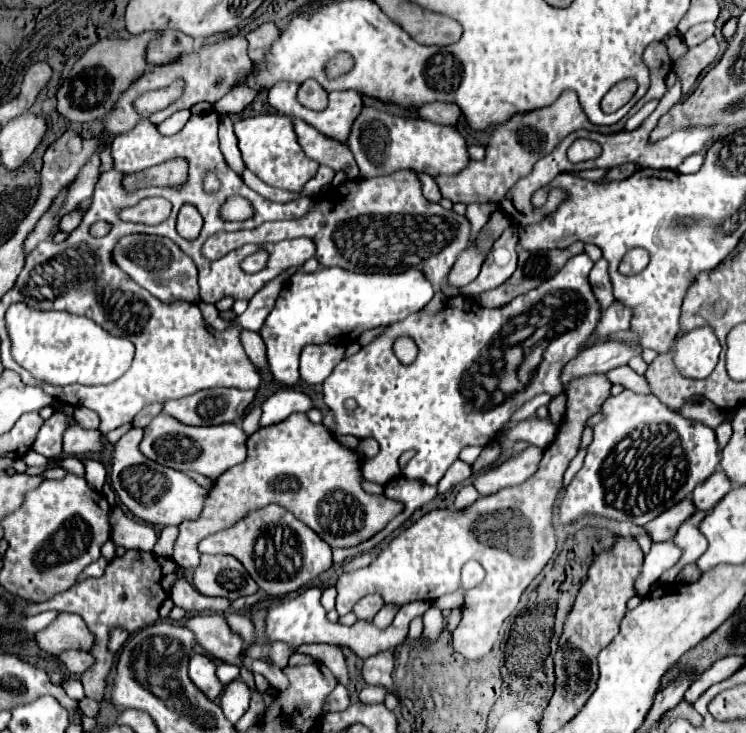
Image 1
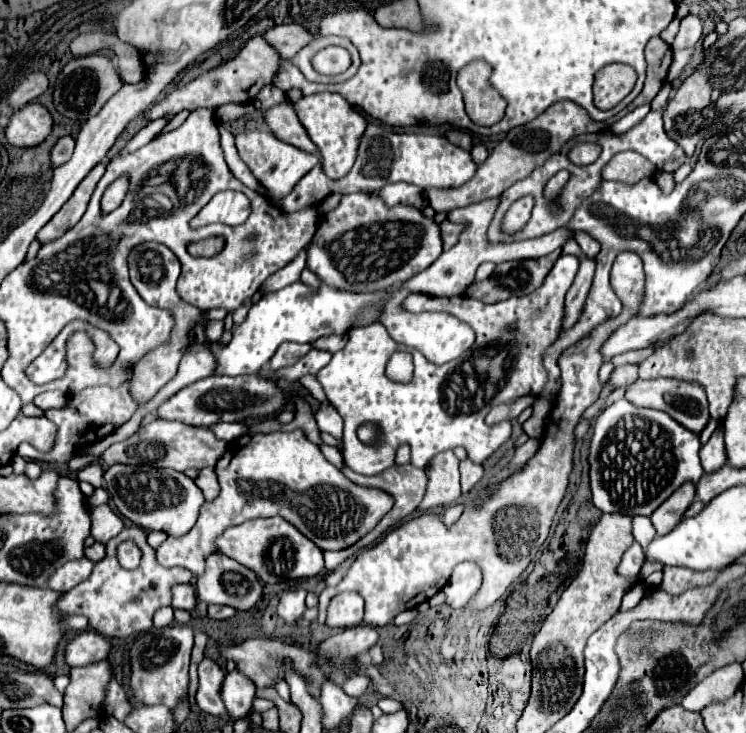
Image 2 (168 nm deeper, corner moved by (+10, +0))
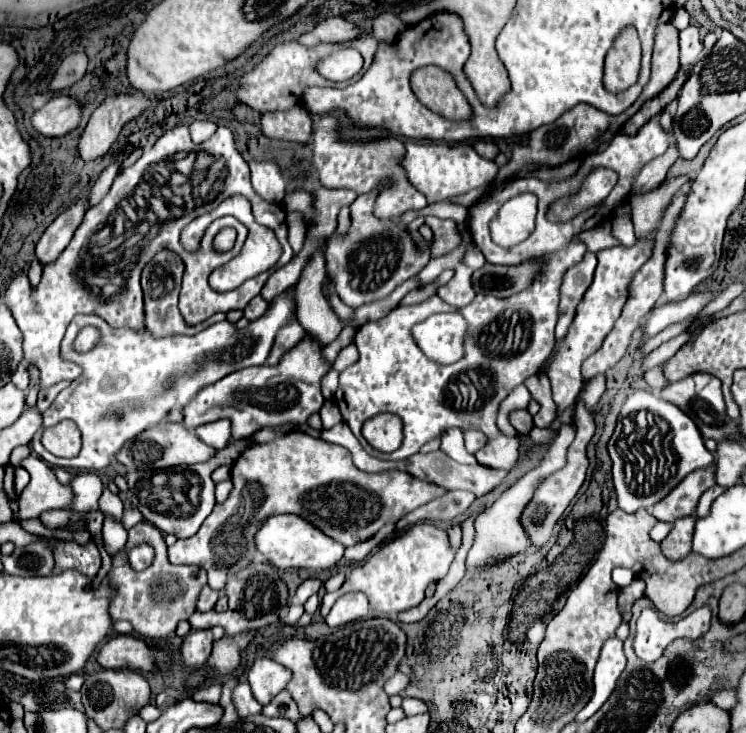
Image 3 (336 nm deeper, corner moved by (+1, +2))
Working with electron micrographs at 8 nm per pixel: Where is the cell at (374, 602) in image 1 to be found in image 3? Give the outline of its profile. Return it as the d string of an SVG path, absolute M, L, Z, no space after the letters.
M357 591L357 593L347 593L339 597L325 621L329 627L341 627L341 625L347 625L359 619L367 619L367 617L369 617L367 595Z

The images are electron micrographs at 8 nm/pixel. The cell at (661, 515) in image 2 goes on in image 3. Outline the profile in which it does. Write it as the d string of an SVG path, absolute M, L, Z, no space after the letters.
M709 465L707 469L697 469L695 473L689 473L659 505L651 507L651 515L659 521L673 523L681 517L695 515L697 501L709 487L715 485L715 467Z

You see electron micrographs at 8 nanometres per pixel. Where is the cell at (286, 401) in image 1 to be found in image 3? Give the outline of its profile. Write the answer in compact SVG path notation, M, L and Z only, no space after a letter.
M221 419L221 421L215 421L215 423L201 425L201 427L195 429L195 433L207 445L211 445L215 449L223 449L231 441L231 421Z

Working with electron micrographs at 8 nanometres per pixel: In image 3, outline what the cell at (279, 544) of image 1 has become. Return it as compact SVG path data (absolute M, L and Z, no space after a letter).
M273 515L261 523L259 531L255 533L255 547L257 551L267 557L267 561L279 569L315 569L325 571L333 567L341 557L345 547L317 527L307 523L297 515Z

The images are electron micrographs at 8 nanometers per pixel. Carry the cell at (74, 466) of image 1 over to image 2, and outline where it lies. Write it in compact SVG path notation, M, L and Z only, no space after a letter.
M92 463L84 469L78 471L78 481L86 481L95 488L100 488L104 483L104 470L99 463Z

